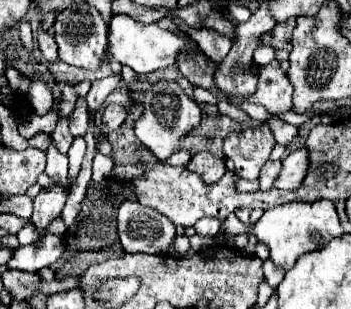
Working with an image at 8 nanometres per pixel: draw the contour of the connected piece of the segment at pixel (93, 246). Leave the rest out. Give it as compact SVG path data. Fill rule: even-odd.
M113 177L101 181L101 183L89 183L87 187L87 193L85 193L85 199L81 203L81 211L77 215L77 221L65 231L65 255L51 265L53 271L57 271L63 261L75 253L81 253L81 251L99 251L103 247L111 247L115 243L119 243L119 237L117 237L117 223L115 223L115 215L117 215L117 205L121 205L123 201L127 199L135 199L135 193L133 193L133 185L127 181L117 181Z

